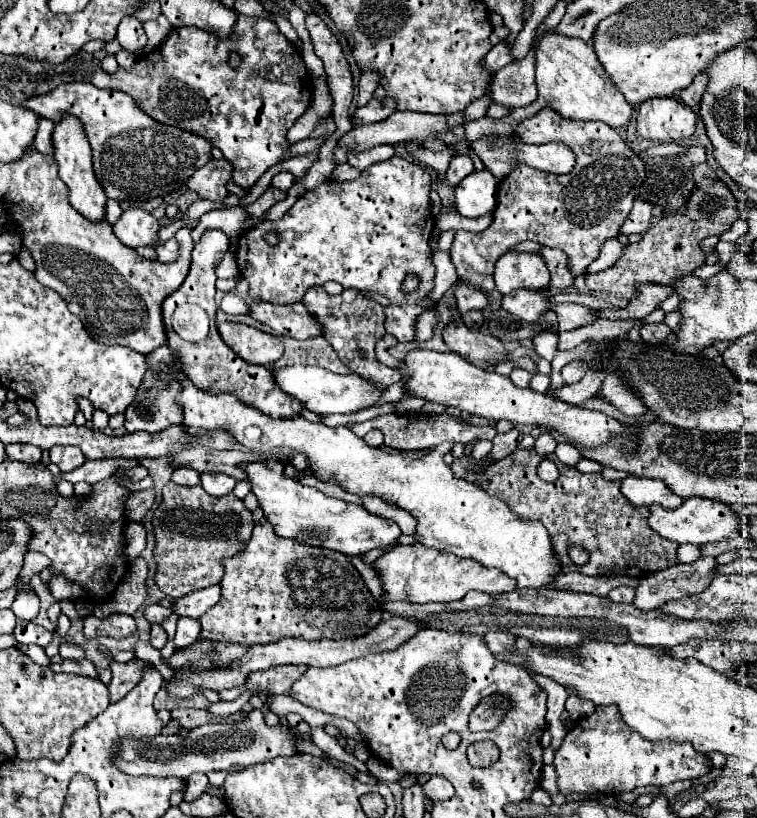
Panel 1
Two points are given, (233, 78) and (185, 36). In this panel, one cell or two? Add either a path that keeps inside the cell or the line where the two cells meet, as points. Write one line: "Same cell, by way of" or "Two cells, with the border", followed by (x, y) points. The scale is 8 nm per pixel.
Same cell, by way of (194, 67), (192, 59)

